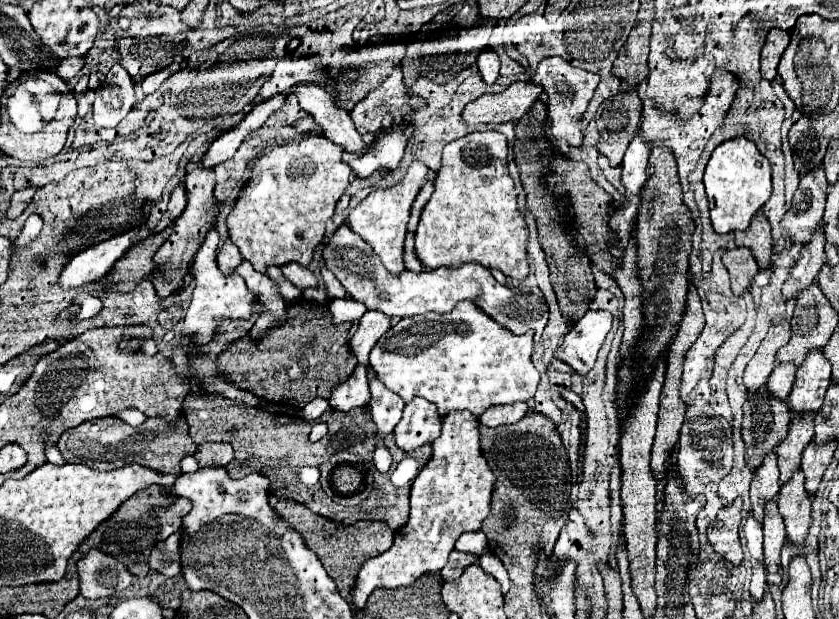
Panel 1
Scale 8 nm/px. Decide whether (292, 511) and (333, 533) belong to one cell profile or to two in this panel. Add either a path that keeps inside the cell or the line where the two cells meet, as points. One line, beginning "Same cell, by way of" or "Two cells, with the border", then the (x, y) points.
Same cell, by way of (327, 532)

